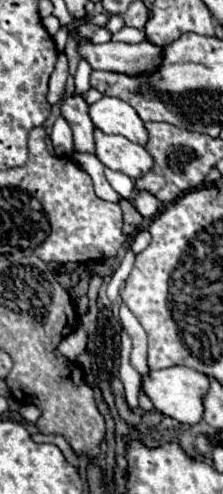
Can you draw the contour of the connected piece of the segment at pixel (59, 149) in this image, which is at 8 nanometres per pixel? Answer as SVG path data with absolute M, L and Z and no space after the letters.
M57 117L53 131L51 131L51 141L53 141L53 149L57 155L63 157L71 157L73 153L73 135L71 135L71 127L65 121L65 117Z

